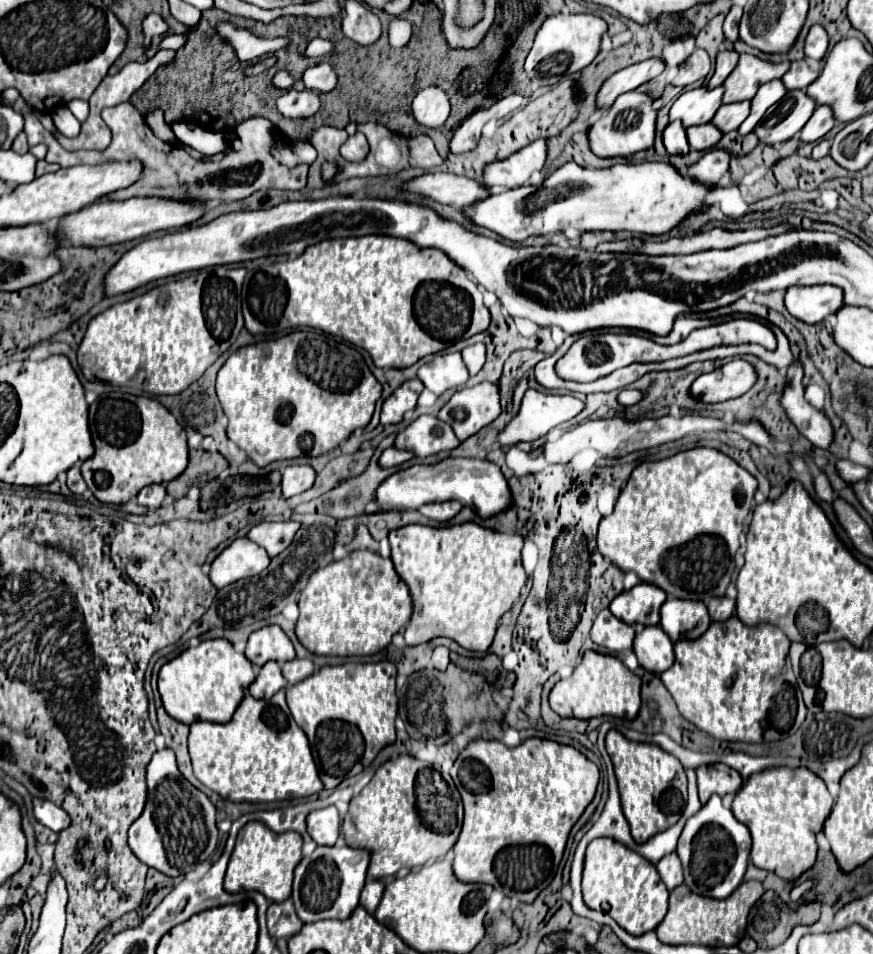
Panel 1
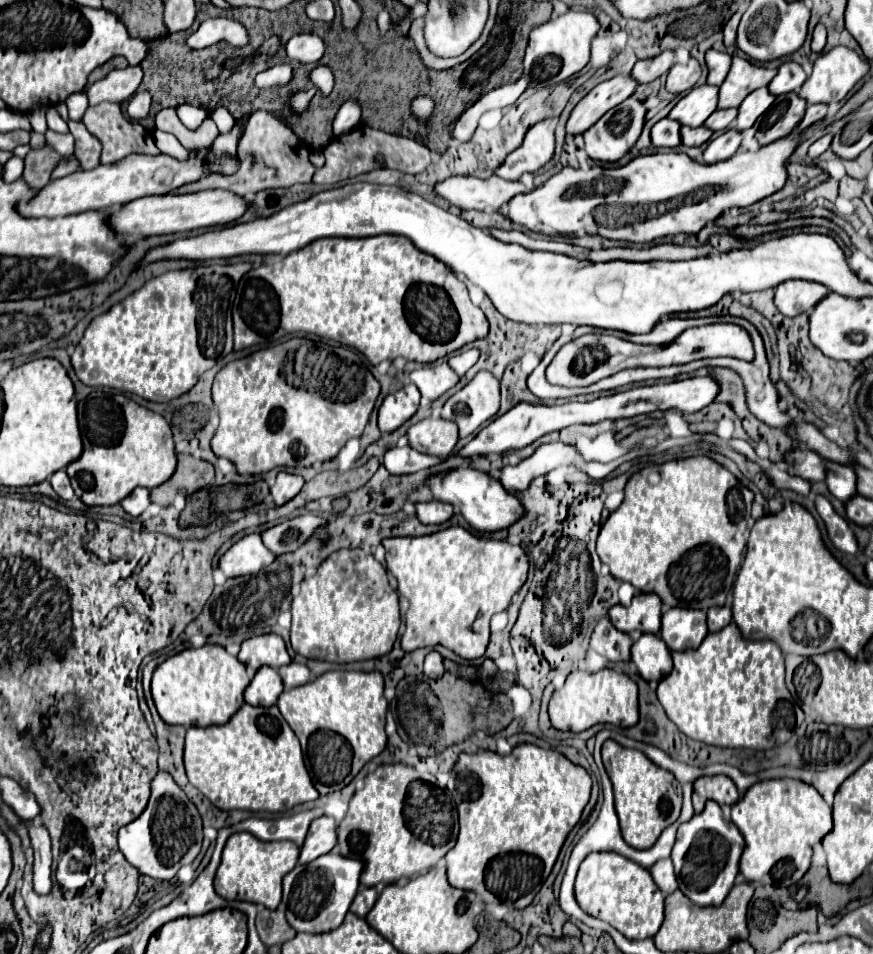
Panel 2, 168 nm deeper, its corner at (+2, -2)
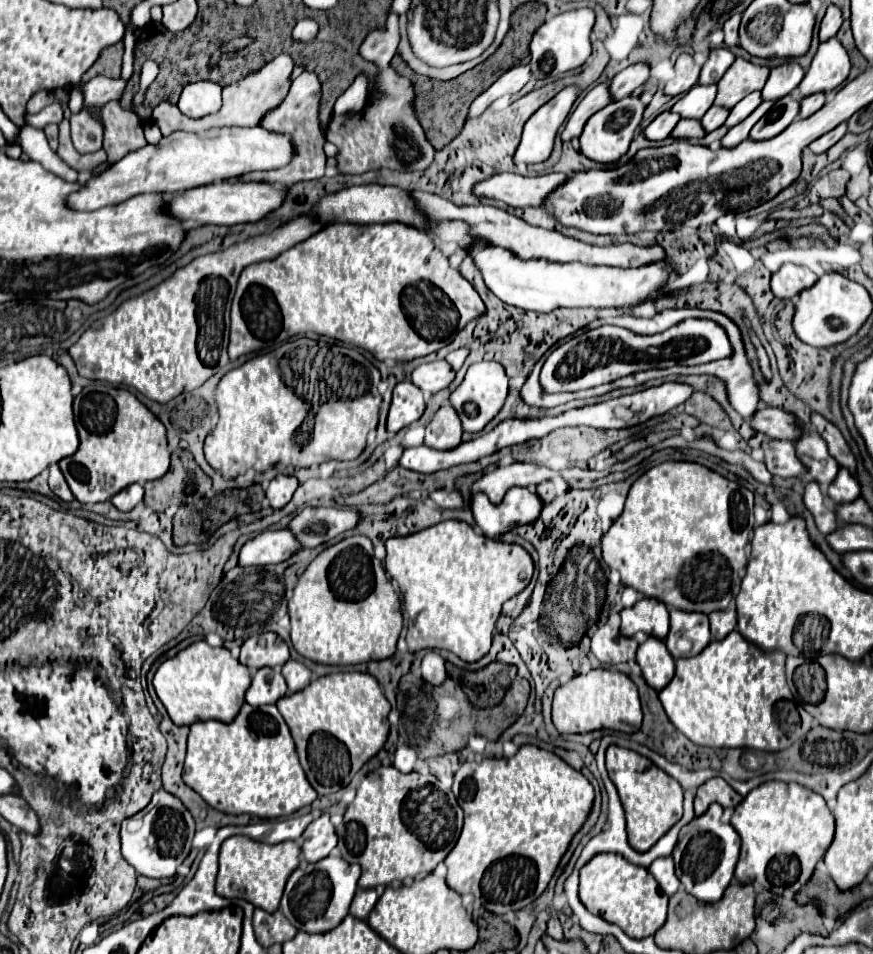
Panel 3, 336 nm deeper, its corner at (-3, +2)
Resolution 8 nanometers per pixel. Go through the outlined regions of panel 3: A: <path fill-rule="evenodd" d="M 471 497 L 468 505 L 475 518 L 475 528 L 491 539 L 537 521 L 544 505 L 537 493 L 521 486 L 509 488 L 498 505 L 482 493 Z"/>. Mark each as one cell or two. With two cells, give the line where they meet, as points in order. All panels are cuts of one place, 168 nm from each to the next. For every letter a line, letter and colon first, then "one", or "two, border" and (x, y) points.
A: one

